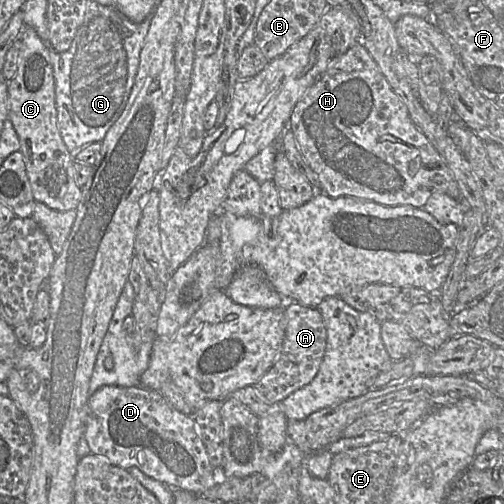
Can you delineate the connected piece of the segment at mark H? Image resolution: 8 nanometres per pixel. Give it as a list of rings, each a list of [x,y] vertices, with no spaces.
[[[361,42],[336,57],[307,89],[295,104],[288,126],[304,160],[317,174],[321,192],[332,198],[347,196],[384,206],[422,208],[432,194],[443,193],[465,203],[445,160],[413,123],[407,107]]]

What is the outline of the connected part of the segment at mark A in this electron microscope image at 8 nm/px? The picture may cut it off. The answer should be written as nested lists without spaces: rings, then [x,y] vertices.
[[[288,302],[283,308],[285,331],[281,349],[270,369],[254,385],[259,396],[277,404],[309,384],[317,375],[327,343],[326,327],[318,308]]]

